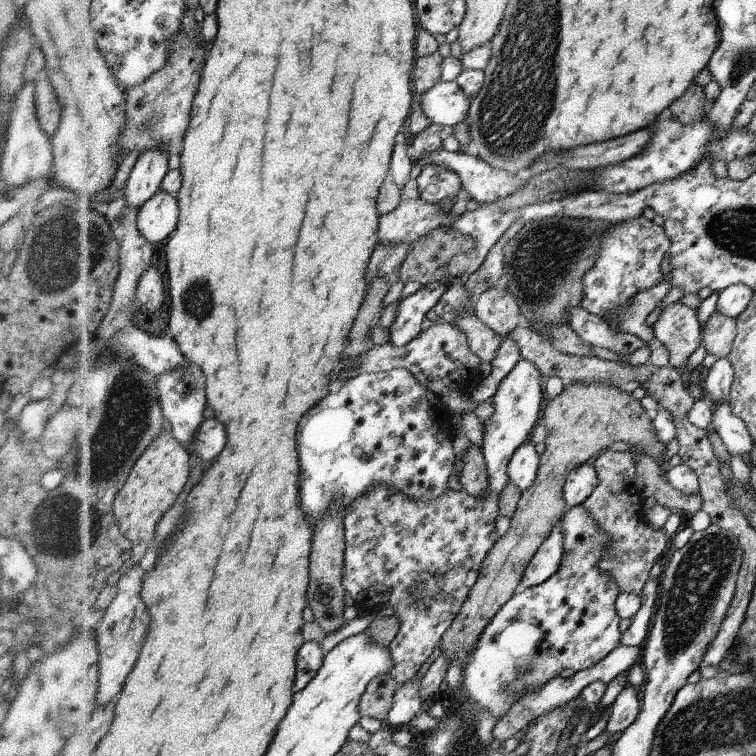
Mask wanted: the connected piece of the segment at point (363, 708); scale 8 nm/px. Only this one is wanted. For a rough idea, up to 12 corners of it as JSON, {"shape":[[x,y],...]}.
{"shape":[[372,678],[360,698],[360,718],[385,725],[398,684]]}

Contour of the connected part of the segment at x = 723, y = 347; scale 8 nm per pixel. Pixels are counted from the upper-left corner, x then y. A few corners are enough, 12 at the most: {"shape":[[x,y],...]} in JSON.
{"shape":[[714,312],[704,324],[708,354],[724,358],[737,335],[735,318]]}

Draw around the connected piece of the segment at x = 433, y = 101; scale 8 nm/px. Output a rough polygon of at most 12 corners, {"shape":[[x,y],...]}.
{"shape":[[453,80],[420,98],[432,123],[455,126],[468,116],[471,97]]}

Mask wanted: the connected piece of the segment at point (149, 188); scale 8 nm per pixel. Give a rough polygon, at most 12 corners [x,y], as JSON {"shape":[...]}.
{"shape":[[148,150],[133,168],[125,201],[142,208],[162,189],[170,152]]}

